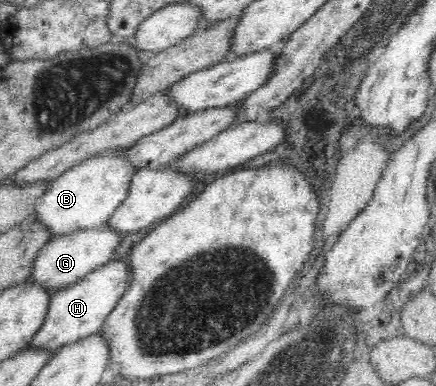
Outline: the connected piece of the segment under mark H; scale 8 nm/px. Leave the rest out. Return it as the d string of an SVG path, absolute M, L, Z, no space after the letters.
M127 258L110 260L97 267L92 273L88 273L88 276L83 277L78 283L52 293L42 325L39 325L38 331L34 333L24 348L41 349L46 353L54 354L65 345L99 333L103 321L110 310L114 309L118 298L127 286L129 280L127 271Z

